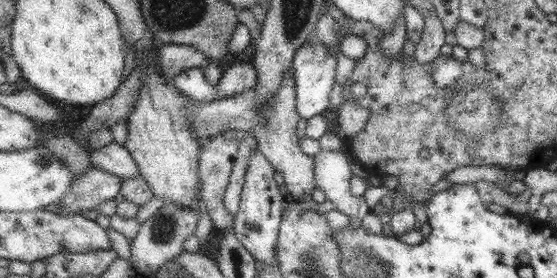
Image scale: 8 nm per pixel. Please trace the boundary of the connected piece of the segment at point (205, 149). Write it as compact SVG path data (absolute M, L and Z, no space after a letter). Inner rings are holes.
M227 130L217 135L211 136L201 145L200 150L200 168L199 175L201 181L200 197L204 210L208 212L217 228L227 231L233 228L235 215L231 215L227 211L225 205L225 194L230 184L236 159L240 152L240 145L243 140L244 133L240 130Z

